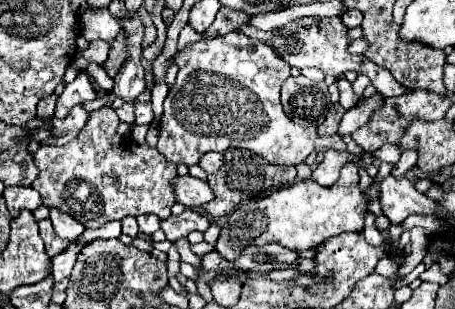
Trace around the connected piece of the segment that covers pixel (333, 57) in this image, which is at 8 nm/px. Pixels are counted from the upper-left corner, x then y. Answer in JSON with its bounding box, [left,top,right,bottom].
[268,17,406,97]

